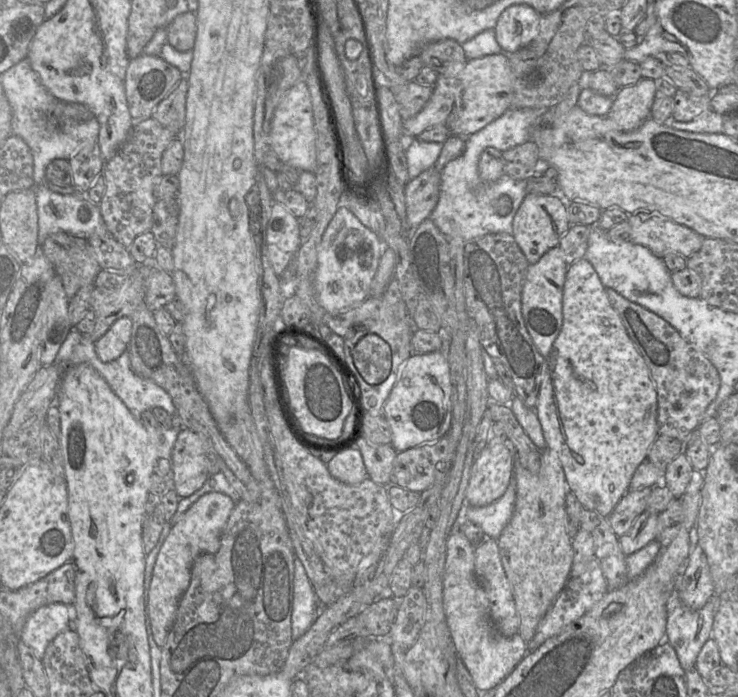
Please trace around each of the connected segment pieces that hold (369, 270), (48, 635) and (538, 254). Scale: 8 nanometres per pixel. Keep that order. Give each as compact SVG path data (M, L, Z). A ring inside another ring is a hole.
M340 205L323 234L313 278L316 298L326 312L346 310L369 297L383 250L380 236L364 226L345 205Z
M52 603L38 608L26 620L20 640L29 646L41 661L49 643L68 629L69 620L75 619L72 606Z
M527 193L513 218L512 226L512 235L528 263L535 264L548 250L558 246L568 231L567 202L563 197Z

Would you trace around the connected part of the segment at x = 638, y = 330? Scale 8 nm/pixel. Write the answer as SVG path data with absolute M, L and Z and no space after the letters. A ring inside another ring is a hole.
M605 288L605 290L652 377L657 398L658 436L673 437L686 443L703 422L705 410L717 396L720 388L718 371L663 318L626 299L613 289Z

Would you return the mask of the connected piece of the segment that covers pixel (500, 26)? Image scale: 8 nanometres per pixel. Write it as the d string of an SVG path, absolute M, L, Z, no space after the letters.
M527 4L507 7L493 29L501 53L511 54L528 45L538 34L540 20L541 15Z

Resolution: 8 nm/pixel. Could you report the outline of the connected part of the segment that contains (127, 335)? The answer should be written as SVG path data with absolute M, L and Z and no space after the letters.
M131 317L118 319L111 328L95 342L95 350L102 362L118 359L127 349L132 334Z

